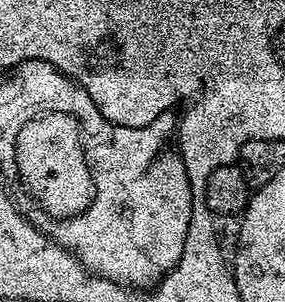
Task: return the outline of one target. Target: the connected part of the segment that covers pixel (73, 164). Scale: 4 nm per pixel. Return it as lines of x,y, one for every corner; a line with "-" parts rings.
44,113
52,118
52,122
44,122
44,134
28,130
28,134
20,135
20,165
24,166
24,174
28,174
28,182
32,182
32,190
40,194
52,213
76,213
88,202
93,180
82,152
80,123
72,114

